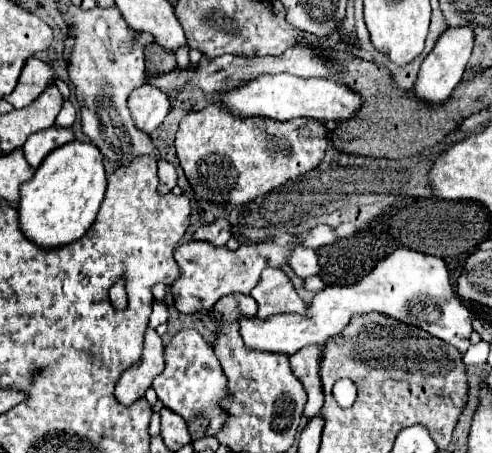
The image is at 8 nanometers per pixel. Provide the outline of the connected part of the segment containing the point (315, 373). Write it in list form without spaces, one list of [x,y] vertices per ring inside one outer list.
[[[316,345],[304,347],[298,353],[290,355],[292,371],[302,381],[308,393],[308,403],[304,409],[308,419],[324,405],[324,391],[320,381],[320,357],[322,357],[322,349],[316,349]]]

